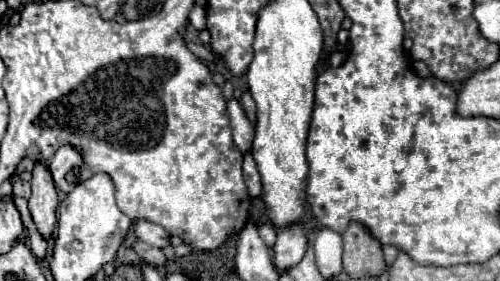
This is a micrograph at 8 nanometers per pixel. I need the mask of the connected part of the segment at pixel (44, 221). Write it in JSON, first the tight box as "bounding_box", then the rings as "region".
{"bounding_box":[29,160,59,240],"region":[[[45,160],[35,162],[31,174],[33,174],[31,178],[33,192],[29,198],[29,210],[35,226],[47,240],[55,226],[55,208],[59,204],[59,196],[53,186],[53,176],[49,174],[49,164]]]}

